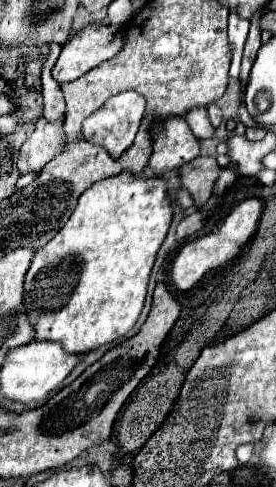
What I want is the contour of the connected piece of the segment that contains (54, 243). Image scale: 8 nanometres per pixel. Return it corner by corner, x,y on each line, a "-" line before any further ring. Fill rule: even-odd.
127,172
87,188
67,224
41,248
25,276
25,312
33,326
35,342
57,342
65,352
87,354
125,336
137,322
155,254
171,224
167,186
157,176
131,176

